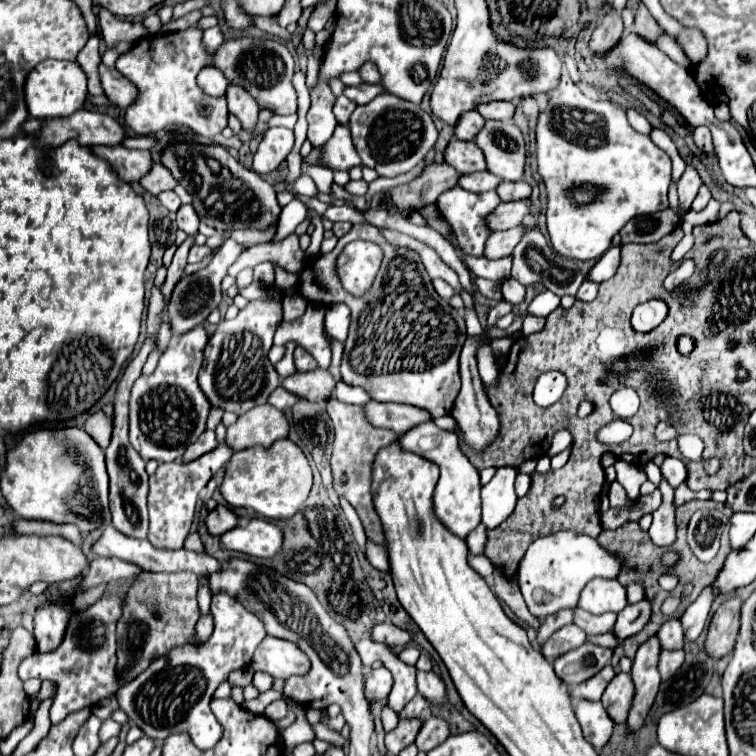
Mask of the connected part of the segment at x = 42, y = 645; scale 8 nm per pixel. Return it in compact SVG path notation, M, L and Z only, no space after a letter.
M44 603L34 611L34 637L38 651L54 651L64 639L70 613L62 603Z

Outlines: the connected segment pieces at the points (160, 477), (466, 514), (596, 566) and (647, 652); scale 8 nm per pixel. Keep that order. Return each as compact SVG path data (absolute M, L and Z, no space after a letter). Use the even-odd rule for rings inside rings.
M218 445L208 455L192 463L160 463L156 473L150 477L150 493L148 493L148 511L150 511L150 527L148 541L154 547L184 547L184 539L190 533L198 493L206 487L206 483L226 467L232 457L232 449L228 445Z
M424 423L404 433L400 437L400 443L404 449L414 451L440 467L440 481L434 491L436 515L448 531L452 531L460 539L466 539L466 535L480 523L480 473L476 467L472 467L472 463L468 463L468 457L460 451L458 435L454 431L438 429L434 423Z
M558 531L546 537L538 537L518 565L518 585L528 603L528 611L536 615L536 619L546 619L548 615L560 609L572 609L578 603L578 595L584 585L594 577L610 577L616 579L620 573L620 561L612 557L600 543L588 535Z
M650 637L636 651L636 659L630 673L634 683L634 701L626 719L628 733L634 733L644 725L644 719L658 693L658 685L660 685L658 655L660 655L660 643L656 637Z

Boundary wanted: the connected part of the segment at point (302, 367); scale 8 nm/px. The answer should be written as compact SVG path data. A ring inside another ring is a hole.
M296 347L294 351L294 365L298 371L310 371L310 369L316 369L316 361L310 353L306 353L302 347Z

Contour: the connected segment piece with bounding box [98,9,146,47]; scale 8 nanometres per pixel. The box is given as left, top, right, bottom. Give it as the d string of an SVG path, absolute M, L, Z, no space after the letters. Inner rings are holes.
M106 9L100 11L98 25L102 31L102 39L106 41L108 47L114 47L116 43L124 43L124 41L138 41L146 35L146 29L142 27L142 23L130 23L130 21L118 19Z

